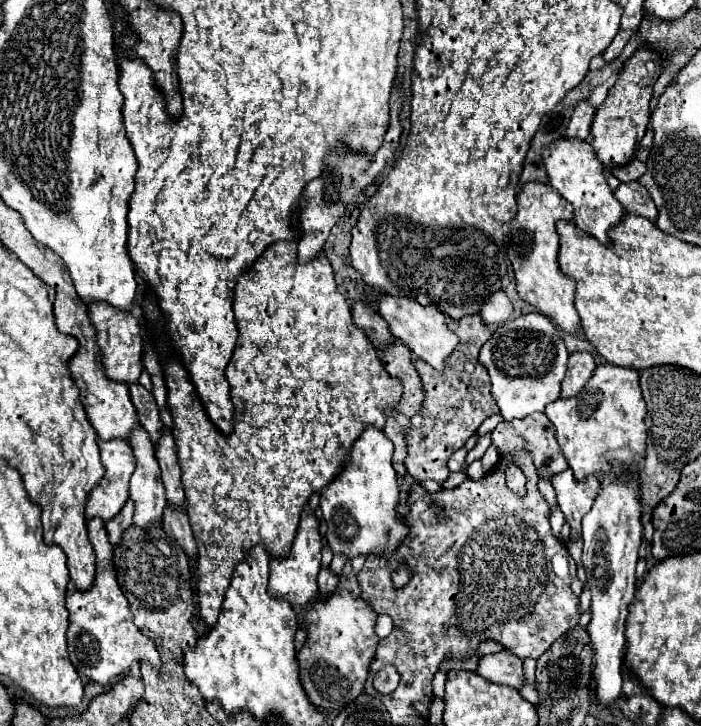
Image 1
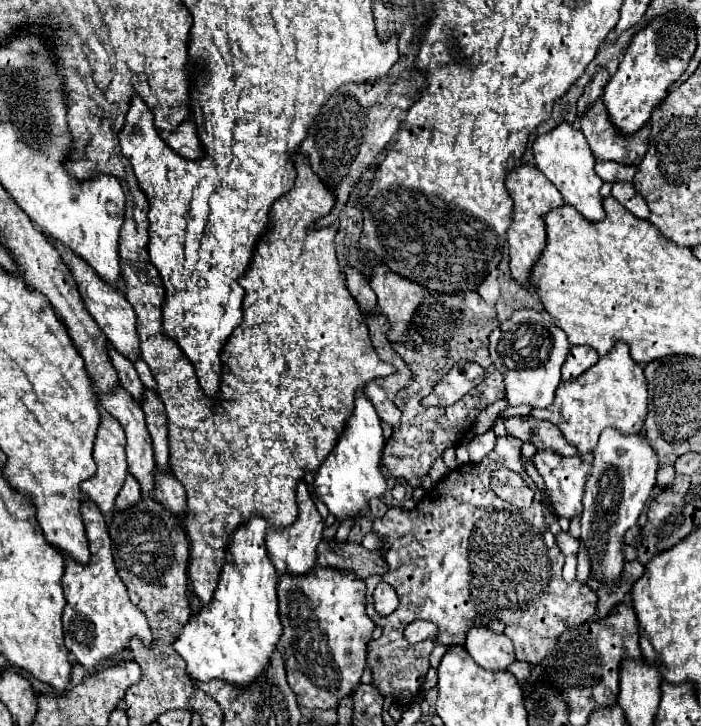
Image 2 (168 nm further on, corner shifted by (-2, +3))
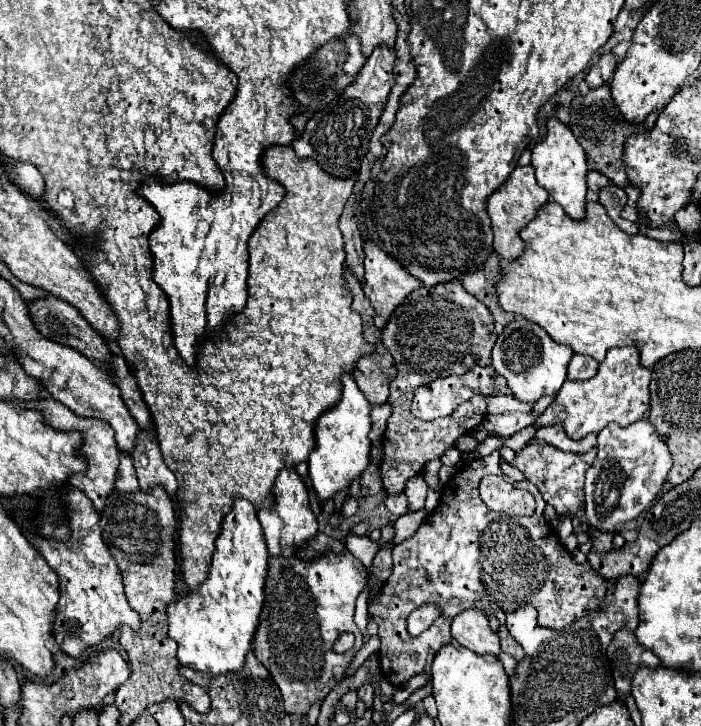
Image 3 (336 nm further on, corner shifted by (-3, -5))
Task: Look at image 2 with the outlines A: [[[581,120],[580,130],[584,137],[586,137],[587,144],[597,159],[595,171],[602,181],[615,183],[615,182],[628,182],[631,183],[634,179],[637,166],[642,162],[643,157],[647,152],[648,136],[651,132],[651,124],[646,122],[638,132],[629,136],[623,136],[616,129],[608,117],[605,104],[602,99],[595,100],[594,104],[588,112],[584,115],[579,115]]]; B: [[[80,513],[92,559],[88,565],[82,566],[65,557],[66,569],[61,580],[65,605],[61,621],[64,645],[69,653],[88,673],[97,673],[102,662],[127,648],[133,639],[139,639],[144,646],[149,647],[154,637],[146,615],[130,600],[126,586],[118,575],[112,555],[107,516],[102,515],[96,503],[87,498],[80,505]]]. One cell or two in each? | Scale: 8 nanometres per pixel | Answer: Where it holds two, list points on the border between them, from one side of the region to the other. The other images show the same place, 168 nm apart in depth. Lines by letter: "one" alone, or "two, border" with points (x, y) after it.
A: two, border (597, 160), (613, 159), (636, 167)
B: one

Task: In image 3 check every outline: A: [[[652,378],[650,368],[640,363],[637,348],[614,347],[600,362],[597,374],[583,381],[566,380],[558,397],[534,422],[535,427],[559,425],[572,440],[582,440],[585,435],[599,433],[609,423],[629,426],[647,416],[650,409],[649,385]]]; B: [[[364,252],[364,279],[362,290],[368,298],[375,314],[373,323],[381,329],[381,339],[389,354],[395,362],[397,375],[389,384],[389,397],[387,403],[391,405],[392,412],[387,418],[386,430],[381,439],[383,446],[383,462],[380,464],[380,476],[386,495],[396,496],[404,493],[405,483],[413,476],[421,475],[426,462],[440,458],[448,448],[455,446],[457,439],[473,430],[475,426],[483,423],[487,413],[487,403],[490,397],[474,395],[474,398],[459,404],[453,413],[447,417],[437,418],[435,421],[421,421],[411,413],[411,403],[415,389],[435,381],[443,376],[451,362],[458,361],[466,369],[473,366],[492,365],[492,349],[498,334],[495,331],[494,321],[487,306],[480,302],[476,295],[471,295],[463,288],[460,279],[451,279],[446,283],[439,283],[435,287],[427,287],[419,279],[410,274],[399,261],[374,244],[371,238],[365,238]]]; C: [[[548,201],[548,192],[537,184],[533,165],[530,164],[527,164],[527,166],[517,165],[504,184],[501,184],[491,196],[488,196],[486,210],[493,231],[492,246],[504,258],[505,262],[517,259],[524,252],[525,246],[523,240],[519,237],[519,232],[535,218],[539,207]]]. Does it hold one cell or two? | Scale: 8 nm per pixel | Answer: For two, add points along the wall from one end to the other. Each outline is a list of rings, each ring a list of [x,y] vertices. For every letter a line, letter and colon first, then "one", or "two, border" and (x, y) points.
A: one
B: two, border (421, 284), (389, 315), (387, 322), (381, 329)
C: one

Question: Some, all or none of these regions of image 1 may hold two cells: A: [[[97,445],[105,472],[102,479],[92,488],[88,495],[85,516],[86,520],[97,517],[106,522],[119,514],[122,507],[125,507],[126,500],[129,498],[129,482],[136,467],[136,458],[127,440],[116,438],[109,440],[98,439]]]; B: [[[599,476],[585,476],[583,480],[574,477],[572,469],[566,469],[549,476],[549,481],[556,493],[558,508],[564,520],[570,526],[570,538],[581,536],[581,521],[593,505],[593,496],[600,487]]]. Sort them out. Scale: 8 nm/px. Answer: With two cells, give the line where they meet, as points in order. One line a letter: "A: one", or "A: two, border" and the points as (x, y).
A: one
B: one

